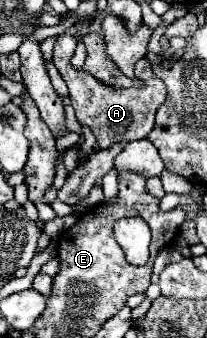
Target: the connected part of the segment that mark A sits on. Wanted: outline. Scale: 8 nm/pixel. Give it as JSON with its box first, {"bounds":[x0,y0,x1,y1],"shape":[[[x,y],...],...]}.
{"bounds":[54,35,166,151],"shape":[[[60,35],[54,45],[54,63],[64,77],[68,89],[70,89],[70,101],[76,111],[76,119],[80,125],[86,125],[92,129],[96,137],[96,145],[92,151],[110,149],[114,143],[128,143],[134,139],[144,139],[154,127],[154,115],[156,109],[166,99],[166,87],[152,71],[151,63],[144,57],[135,65],[135,77],[142,80],[144,87],[110,87],[102,81],[98,81],[94,75],[84,71],[82,67],[72,67],[70,59],[74,55],[74,37],[72,35]]]}

